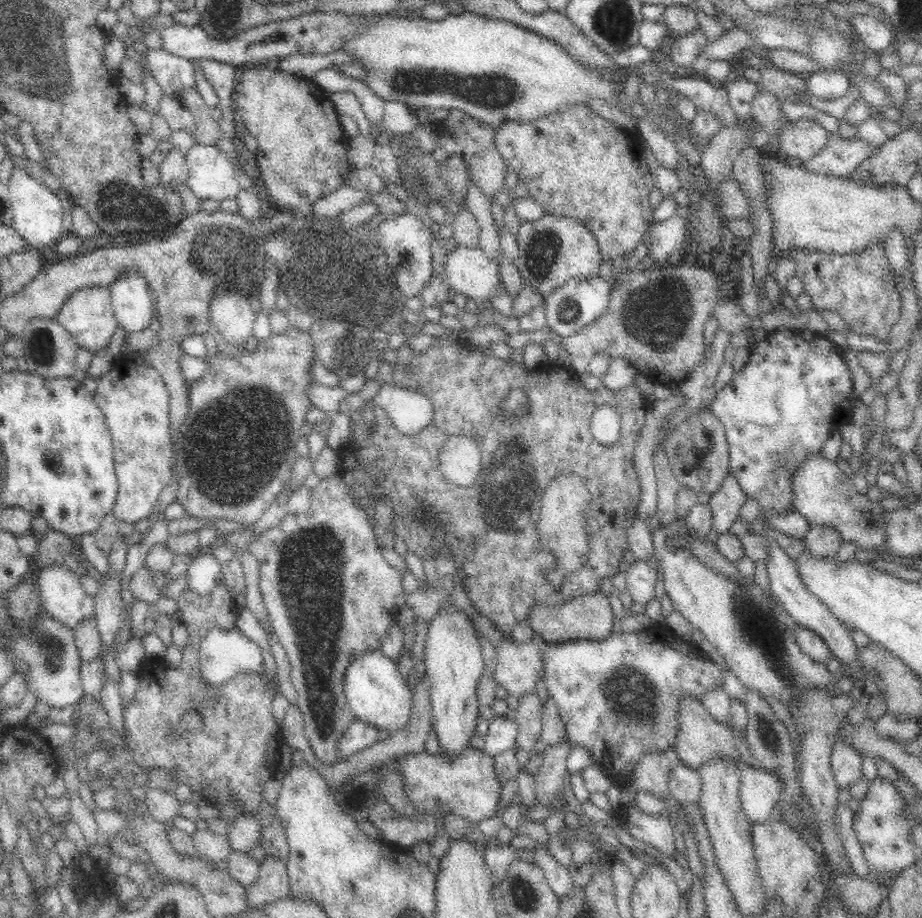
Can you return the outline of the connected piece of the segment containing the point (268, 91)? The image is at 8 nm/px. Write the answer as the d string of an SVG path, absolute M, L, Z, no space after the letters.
M253 66L242 74L234 92L236 92L236 100L234 101L235 112L242 117L242 122L246 127L246 130L242 133L248 133L248 135L255 138L258 143L259 151L257 152L256 157L257 165L259 166L267 193L277 202L277 204L280 204L281 206L288 206L299 213L304 206L311 206L314 202L316 202L316 200L318 200L318 198L322 198L322 196L326 196L326 194L334 192L334 190L341 186L342 178L347 178L351 175L353 170L352 165L350 165L350 161L348 161L349 138L344 136L342 127L339 124L341 117L336 113L334 105L330 101L329 94L322 91L322 89L320 89L320 87L318 87L318 85L316 85L316 83L312 80L284 73L281 70L268 70L264 66Z

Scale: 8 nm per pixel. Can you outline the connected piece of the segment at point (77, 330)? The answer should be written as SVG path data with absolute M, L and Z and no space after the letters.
M108 287L83 288L72 293L64 301L56 319L72 335L80 349L86 349L92 353L106 348L118 326L116 315L111 307Z

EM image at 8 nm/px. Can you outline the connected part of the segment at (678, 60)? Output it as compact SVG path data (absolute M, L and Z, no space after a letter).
M700 25L693 29L688 35L674 40L672 53L667 62L671 62L676 68L691 67L694 60L705 52L706 45L710 42L708 35Z

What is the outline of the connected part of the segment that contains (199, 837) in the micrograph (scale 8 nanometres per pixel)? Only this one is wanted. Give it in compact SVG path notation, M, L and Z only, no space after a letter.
M210 829L196 830L193 835L194 856L210 865L225 862L230 856L226 835L216 835Z

